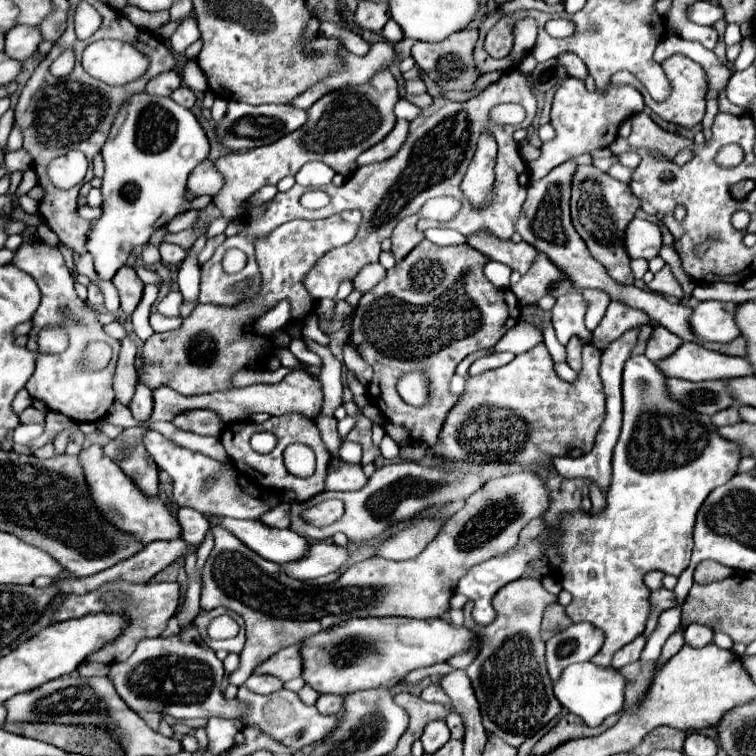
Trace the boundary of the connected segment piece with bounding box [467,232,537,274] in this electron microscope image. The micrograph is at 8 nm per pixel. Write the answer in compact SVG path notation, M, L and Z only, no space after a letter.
M485 232L469 236L467 240L469 240L469 246L487 258L497 260L497 262L517 270L519 274L527 274L537 256L537 250L531 248L531 244L527 244L527 242L515 244L511 240L491 240L491 236L487 236Z

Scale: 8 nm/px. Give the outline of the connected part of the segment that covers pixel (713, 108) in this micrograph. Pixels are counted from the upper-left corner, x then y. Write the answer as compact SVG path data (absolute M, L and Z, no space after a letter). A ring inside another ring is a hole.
M708 92L706 95L706 112L701 122L703 128L710 128L712 126L718 111L718 94L715 92Z

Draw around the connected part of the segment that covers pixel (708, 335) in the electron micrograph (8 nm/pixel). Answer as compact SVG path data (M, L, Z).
M699 302L689 318L697 343L731 342L737 338L739 328L735 324L735 308L737 306L731 302Z

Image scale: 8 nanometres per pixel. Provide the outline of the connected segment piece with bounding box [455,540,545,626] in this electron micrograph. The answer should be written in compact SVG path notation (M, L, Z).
M531 540L523 550L515 552L515 554L497 556L497 558L491 558L491 560L487 560L487 562L481 562L481 564L473 566L473 568L457 582L457 590L455 590L455 592L461 592L463 596L467 596L469 600L473 600L474 602L472 617L477 624L487 626L487 624L491 624L491 622L495 620L495 610L493 610L493 606L491 606L493 594L495 594L501 586L505 586L507 582L525 576L525 574L529 572L531 560L541 558L541 556L543 556L543 550L545 550L545 542L541 542L541 540Z

